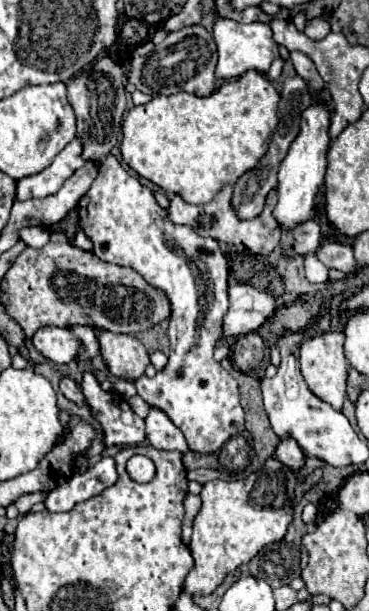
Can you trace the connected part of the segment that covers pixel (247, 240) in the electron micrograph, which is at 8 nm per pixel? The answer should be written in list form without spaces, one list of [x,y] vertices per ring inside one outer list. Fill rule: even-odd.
[[[226,186],[222,188],[216,198],[208,204],[202,204],[202,206],[194,206],[194,204],[188,204],[184,202],[180,196],[174,196],[170,200],[170,208],[168,208],[168,216],[174,224],[188,224],[188,226],[194,226],[198,230],[200,236],[212,236],[216,240],[224,240],[228,244],[242,244],[246,246],[252,254],[260,254],[260,256],[268,256],[280,242],[280,226],[278,222],[272,218],[272,208],[276,206],[276,190],[272,190],[268,196],[266,196],[266,206],[264,210],[252,218],[252,220],[242,220],[238,218],[238,214],[234,212],[234,206],[230,204],[232,200],[232,188],[234,186]]]

